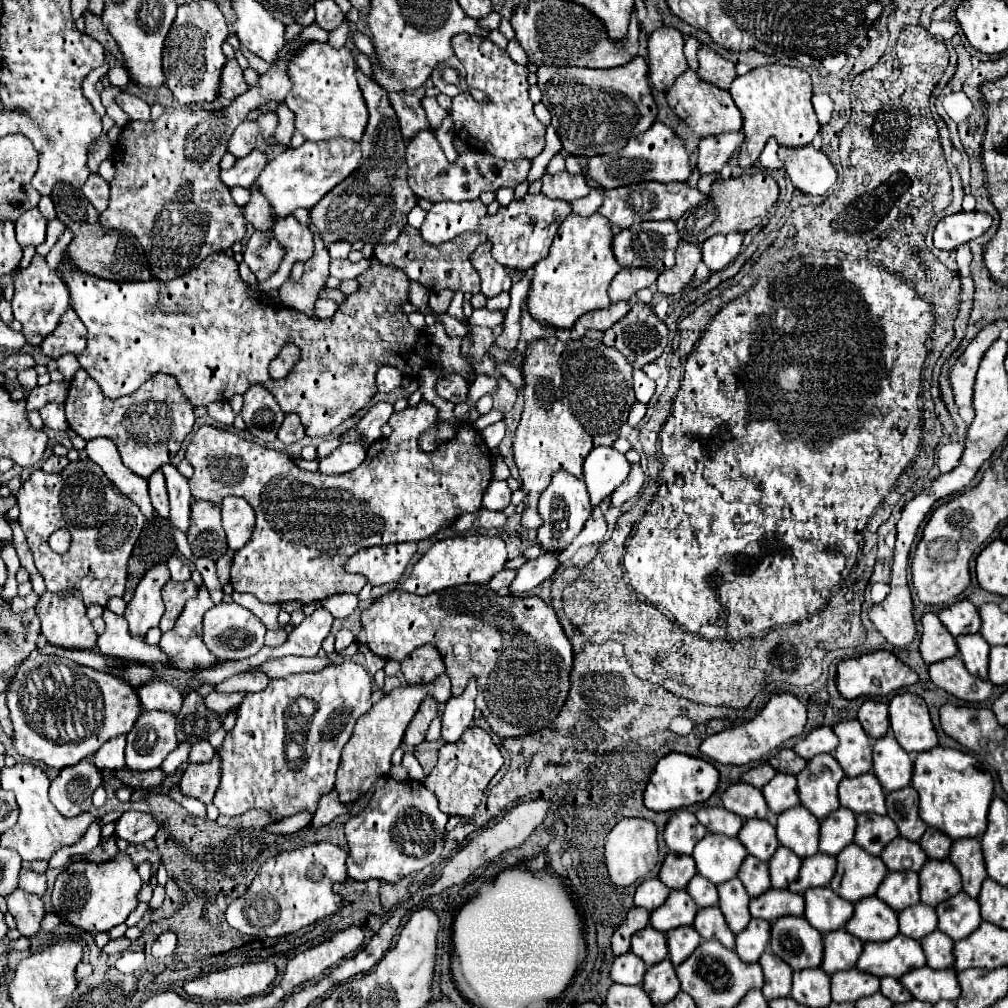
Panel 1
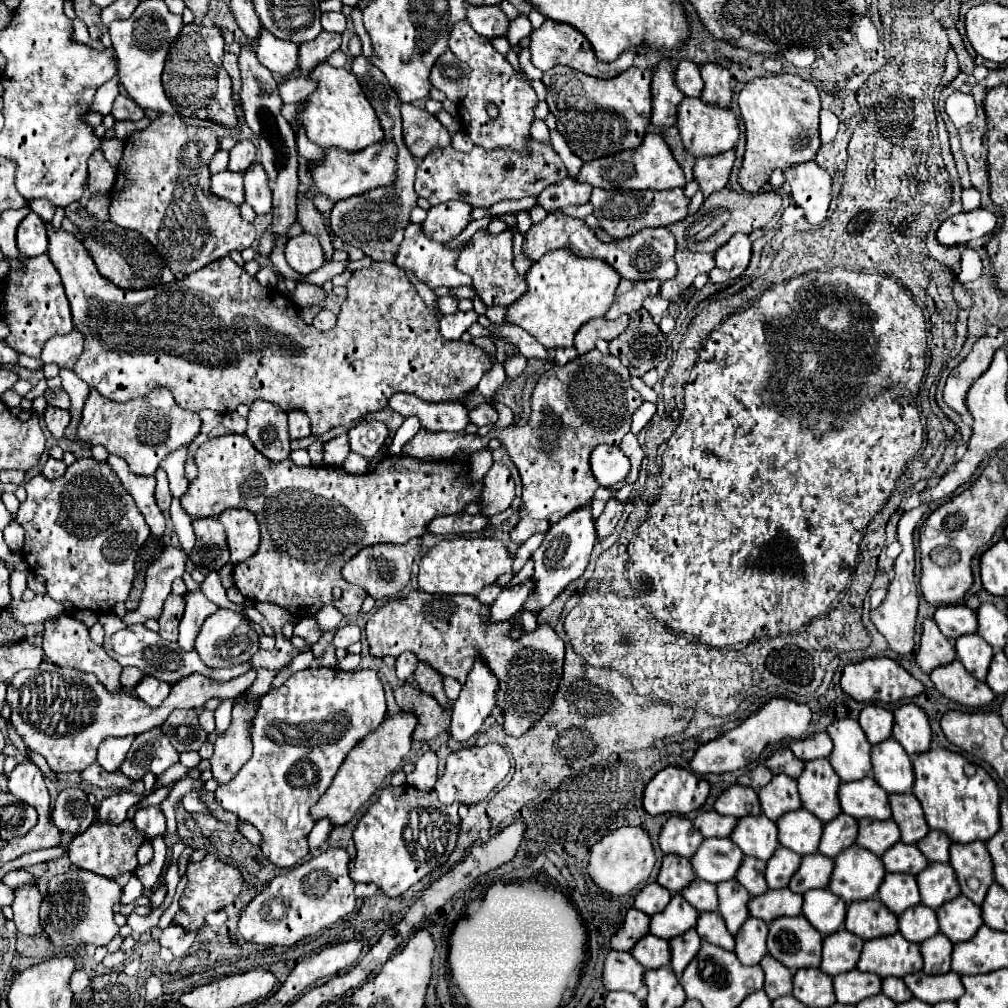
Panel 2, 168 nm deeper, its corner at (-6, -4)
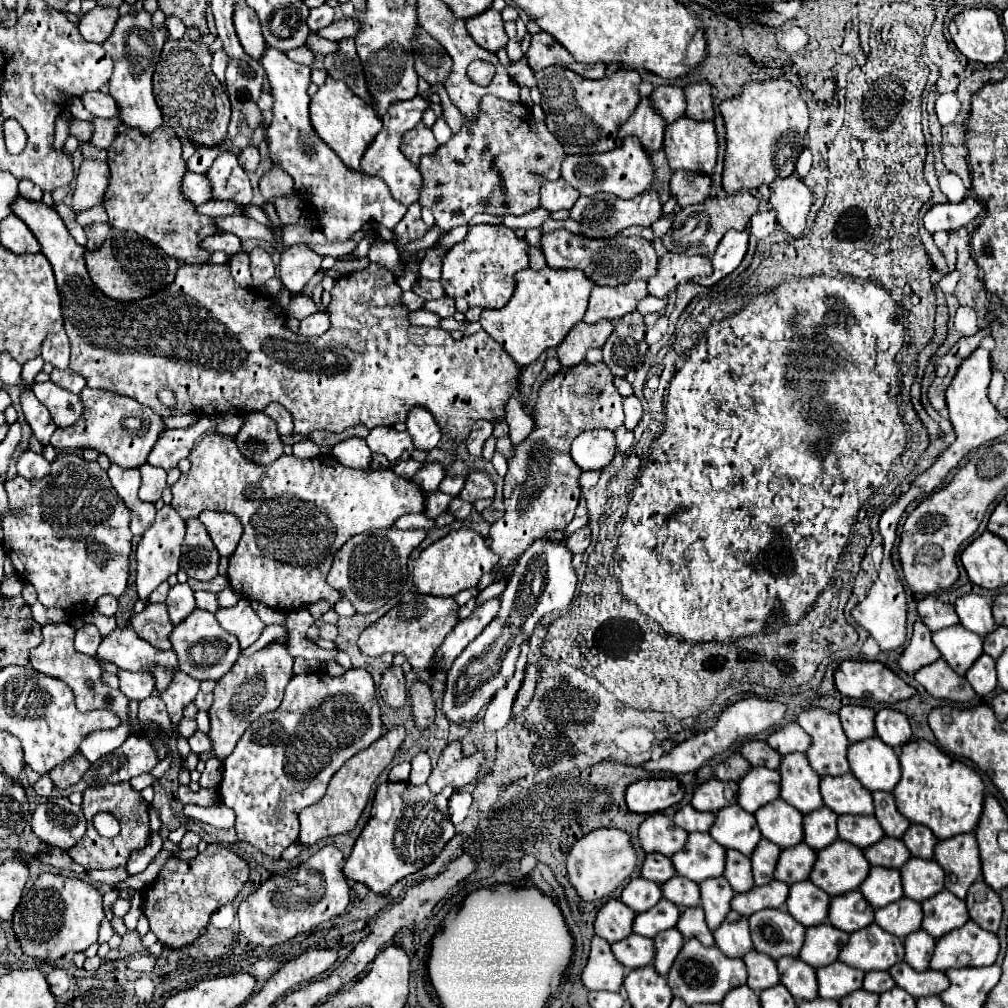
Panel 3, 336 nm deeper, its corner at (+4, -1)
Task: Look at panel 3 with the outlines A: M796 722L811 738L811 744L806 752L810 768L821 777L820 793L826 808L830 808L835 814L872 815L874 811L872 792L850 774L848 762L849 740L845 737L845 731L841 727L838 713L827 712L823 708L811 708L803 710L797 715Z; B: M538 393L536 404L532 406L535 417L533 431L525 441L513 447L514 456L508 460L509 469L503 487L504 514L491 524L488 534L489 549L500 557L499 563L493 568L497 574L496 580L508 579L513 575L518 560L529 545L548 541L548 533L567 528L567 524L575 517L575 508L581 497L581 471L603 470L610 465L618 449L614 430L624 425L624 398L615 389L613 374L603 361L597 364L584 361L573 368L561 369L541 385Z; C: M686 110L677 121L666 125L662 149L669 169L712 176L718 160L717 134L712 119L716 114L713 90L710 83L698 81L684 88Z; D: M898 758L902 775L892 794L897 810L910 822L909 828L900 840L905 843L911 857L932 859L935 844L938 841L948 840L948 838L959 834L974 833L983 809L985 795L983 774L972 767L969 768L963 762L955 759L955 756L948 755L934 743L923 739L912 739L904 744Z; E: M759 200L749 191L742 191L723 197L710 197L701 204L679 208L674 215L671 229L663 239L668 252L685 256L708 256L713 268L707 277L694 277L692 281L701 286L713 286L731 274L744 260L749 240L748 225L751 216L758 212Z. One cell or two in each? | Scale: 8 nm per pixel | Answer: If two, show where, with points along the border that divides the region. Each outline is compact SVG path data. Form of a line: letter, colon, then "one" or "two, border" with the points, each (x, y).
A: two, border (849, 773), (836, 776), (823, 775), (821, 777)
B: two, border (613, 431), (604, 427), (587, 429), (570, 444), (569, 451), (572, 460), (581, 470)
C: two, border (683, 115), (696, 120), (711, 120)
D: two, border (910, 823), (914, 822), (925, 825), (930, 829), (937, 841)
E: two, border (747, 229), (729, 229), (722, 236), (711, 257)

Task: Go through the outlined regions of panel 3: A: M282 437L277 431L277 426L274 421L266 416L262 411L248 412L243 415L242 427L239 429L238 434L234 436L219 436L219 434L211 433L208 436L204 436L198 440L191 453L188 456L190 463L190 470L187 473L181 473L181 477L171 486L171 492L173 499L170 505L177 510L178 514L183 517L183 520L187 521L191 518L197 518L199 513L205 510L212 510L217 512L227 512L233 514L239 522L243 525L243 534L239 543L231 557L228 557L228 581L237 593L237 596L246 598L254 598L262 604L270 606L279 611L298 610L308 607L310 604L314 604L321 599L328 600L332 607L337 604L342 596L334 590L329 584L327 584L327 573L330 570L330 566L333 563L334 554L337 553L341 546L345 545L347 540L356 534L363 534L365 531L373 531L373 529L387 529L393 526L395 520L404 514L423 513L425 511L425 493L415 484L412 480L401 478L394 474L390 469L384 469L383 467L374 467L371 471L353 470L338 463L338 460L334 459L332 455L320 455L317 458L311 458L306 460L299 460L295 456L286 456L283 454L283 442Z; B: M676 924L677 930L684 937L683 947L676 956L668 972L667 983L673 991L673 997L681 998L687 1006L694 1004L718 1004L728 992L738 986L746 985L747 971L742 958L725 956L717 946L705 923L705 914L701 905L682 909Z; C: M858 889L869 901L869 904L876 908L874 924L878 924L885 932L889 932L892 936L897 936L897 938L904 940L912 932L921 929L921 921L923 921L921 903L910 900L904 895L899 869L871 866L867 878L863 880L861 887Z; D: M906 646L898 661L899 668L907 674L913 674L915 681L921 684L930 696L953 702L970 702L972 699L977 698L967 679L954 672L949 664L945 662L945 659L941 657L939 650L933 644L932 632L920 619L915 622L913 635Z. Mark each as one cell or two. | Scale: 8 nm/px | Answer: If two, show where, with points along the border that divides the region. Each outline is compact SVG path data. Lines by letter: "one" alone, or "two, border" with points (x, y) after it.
A: two, border (234, 437), (236, 448), (253, 463), (267, 465), (283, 455)
B: two, border (684, 939), (693, 937), (705, 945), (714, 945)
C: two, border (903, 894), (891, 903), (876, 909)
D: two, border (941, 657), (921, 667), (913, 674)

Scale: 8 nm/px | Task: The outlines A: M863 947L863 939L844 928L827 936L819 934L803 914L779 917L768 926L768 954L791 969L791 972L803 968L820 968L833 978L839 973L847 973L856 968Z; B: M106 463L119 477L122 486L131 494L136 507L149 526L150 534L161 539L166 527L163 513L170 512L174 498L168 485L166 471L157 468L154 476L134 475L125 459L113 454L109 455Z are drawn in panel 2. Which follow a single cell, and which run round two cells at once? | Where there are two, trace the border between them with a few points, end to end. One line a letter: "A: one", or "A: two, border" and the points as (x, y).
A: two, border (824, 936), (821, 945), (820, 967)
B: two, border (154, 476), (155, 488), (153, 494), (156, 505), (162, 513)

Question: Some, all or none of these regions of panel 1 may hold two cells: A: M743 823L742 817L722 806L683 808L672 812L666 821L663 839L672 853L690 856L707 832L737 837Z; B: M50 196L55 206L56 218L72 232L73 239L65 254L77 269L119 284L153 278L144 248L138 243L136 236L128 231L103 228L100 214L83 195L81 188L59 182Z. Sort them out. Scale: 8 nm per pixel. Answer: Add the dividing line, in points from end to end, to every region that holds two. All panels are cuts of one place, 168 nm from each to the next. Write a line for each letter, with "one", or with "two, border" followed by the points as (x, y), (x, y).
A: two, border (693, 809), (696, 820), (708, 831)
B: one

